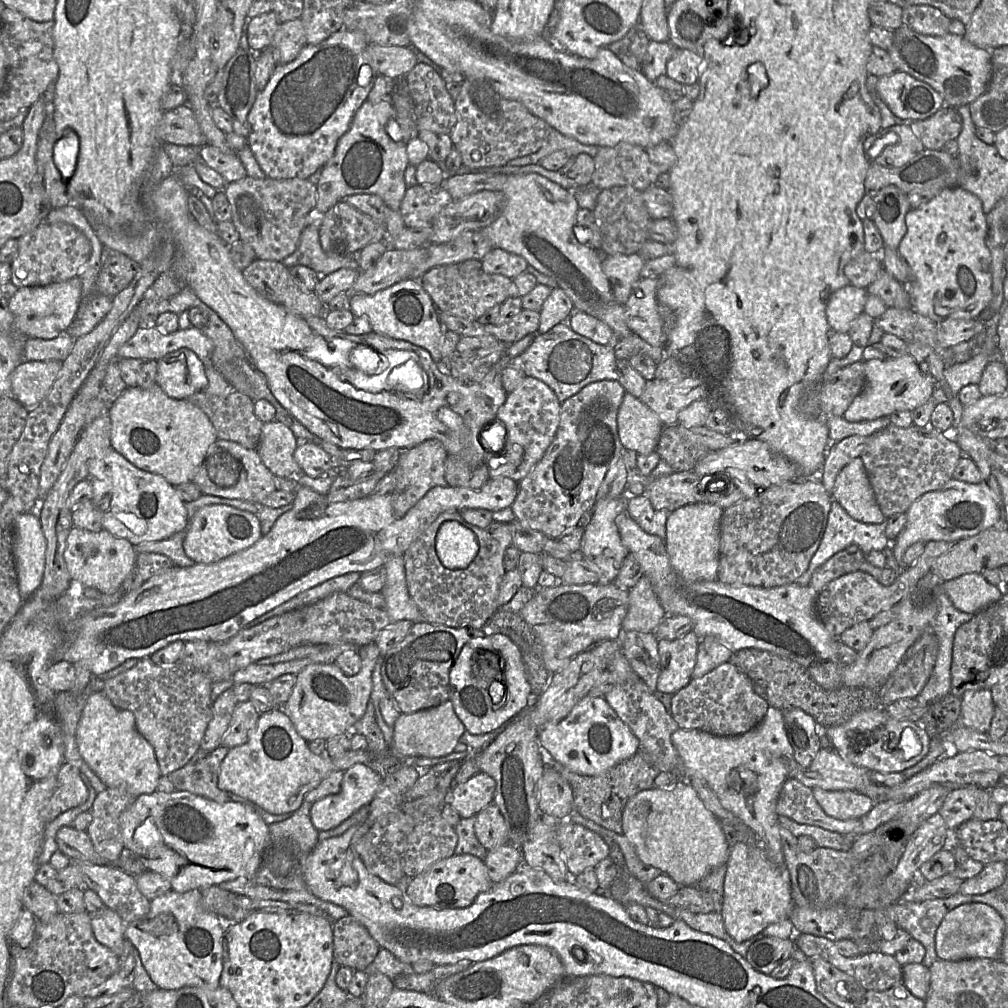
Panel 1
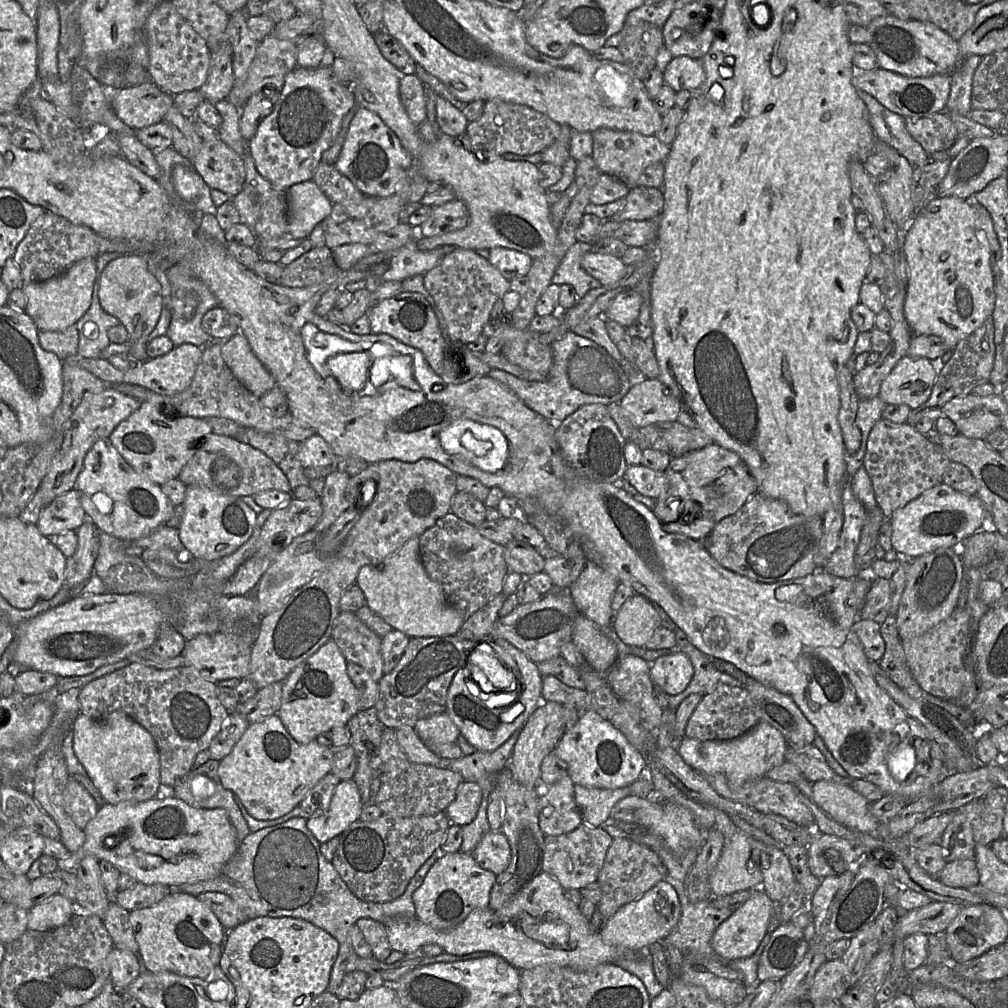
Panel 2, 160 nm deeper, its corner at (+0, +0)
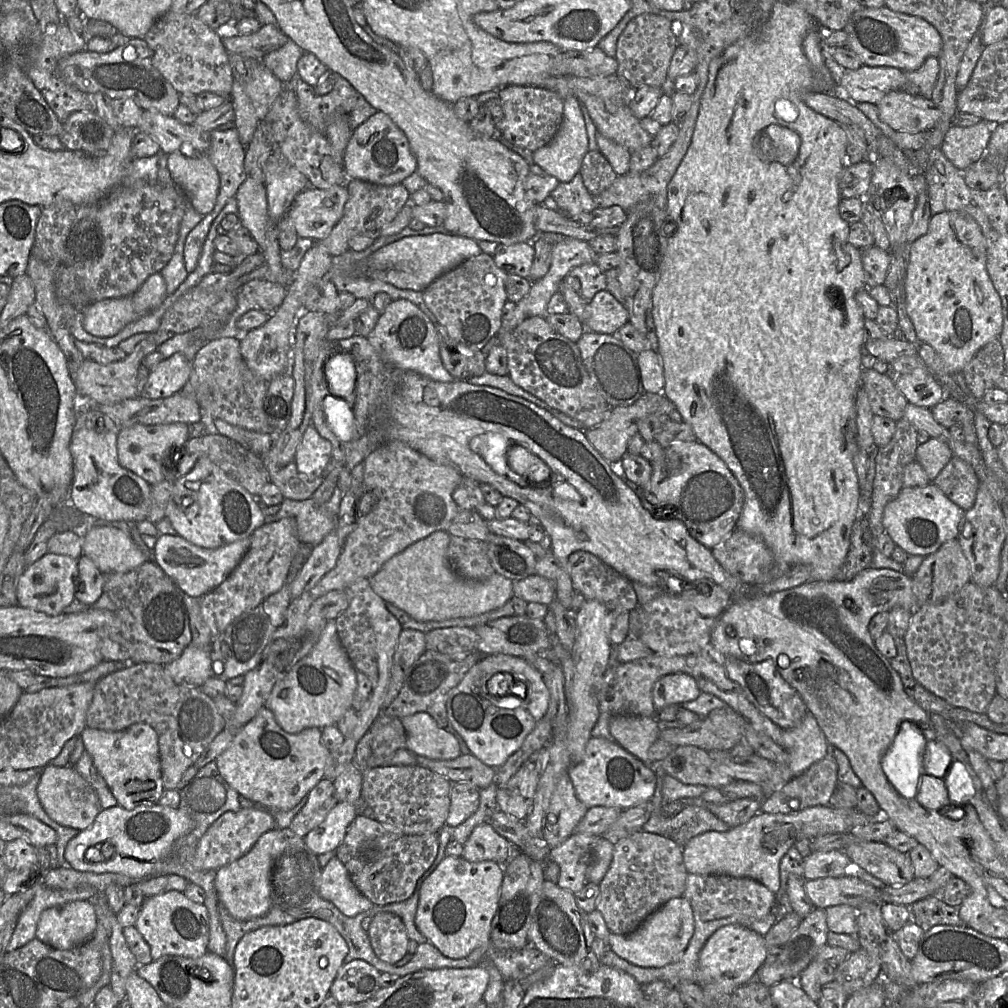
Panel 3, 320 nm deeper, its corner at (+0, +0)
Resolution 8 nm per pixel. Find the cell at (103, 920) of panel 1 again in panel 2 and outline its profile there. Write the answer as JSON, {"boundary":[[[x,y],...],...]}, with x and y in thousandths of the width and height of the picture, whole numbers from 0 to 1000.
{"boundary":[[[113,939],[107,947],[107,955],[110,960],[109,970],[119,983],[124,983],[139,967],[138,955],[130,943]]]}

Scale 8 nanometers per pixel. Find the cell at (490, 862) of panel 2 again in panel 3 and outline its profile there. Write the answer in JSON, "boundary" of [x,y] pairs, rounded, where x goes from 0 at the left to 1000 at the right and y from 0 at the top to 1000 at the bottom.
{"boundary":[[[487,818],[472,819],[459,838],[458,850],[465,855],[489,854],[495,858],[507,852],[507,837]]]}

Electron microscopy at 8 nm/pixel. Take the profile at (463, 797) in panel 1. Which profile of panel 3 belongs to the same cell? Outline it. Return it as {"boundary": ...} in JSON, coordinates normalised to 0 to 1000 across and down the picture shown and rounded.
{"boundary":[[[450,777],[442,818],[451,821],[464,813],[475,800],[475,783],[467,777]]]}

